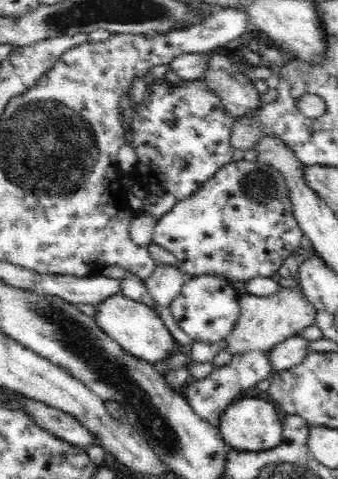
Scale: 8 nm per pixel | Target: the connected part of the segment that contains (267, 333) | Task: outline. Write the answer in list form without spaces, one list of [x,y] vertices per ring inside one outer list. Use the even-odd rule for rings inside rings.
[[[279,284],[277,291],[267,297],[242,293],[239,299],[241,315],[228,341],[223,343],[231,353],[242,354],[246,351],[270,351],[278,343],[293,335],[301,334],[307,327],[315,324],[317,310],[302,292],[302,288],[291,288]]]

